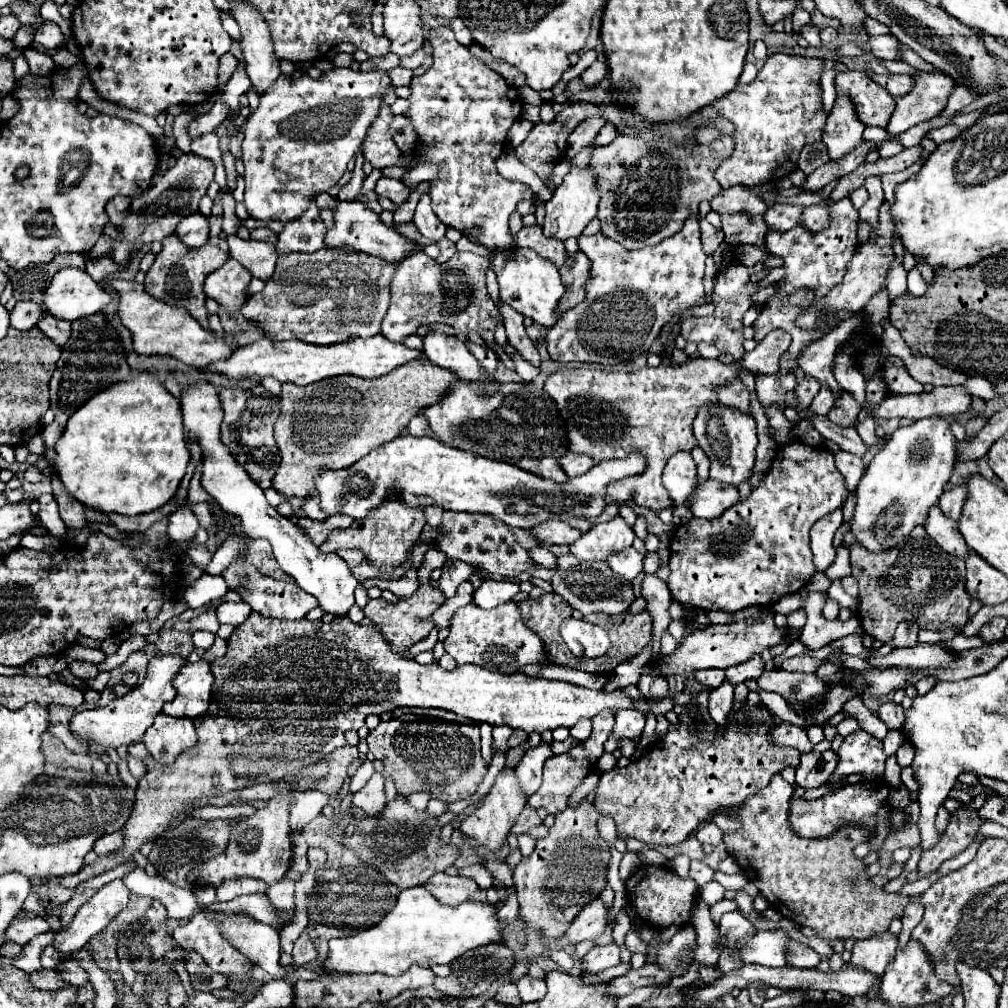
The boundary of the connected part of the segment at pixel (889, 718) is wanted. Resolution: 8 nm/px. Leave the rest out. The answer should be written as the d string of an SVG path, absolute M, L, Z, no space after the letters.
M886 702L886 704L880 706L880 720L888 726L888 730L902 730L904 708L894 704L894 702Z

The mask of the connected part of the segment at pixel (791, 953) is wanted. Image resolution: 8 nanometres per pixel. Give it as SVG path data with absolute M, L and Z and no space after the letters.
M790 940L788 944L788 964L796 968L818 968L822 962L820 954L816 954L812 948L804 946L802 942Z

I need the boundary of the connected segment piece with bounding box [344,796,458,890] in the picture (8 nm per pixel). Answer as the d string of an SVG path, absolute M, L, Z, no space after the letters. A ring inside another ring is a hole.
M404 796L388 802L380 818L360 818L356 820L356 830L344 836L344 846L352 848L360 860L382 870L386 880L400 890L420 886L428 882L430 876L444 872L454 864L458 850L452 844L442 844L440 828L436 826L438 818L428 818L428 812L416 812ZM384 862L392 862L392 868Z

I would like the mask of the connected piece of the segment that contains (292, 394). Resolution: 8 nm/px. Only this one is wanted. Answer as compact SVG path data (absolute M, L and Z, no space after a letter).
M422 358L410 360L404 366L398 366L386 376L364 380L358 376L334 376L326 378L316 384L308 384L304 388L296 388L290 384L282 384L282 396L280 396L280 416L274 424L274 440L280 450L280 464L272 478L272 488L284 494L286 498L310 498L316 492L314 478L322 470L340 470L348 468L354 462L358 462L362 456L372 452L384 442L390 442L402 434L402 430L408 426L412 416L422 412L422 408L434 404L450 384L454 384L458 378L454 374L442 370L440 366L434 366L430 362L422 364Z

